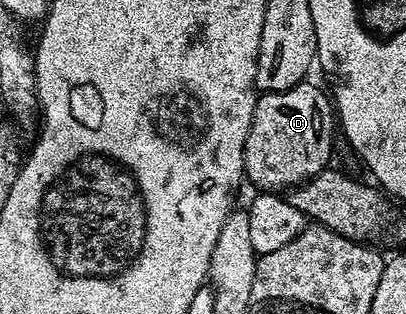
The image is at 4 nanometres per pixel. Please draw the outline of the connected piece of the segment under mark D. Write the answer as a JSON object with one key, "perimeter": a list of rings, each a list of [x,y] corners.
{"perimeter":[[[302,82],[296,84],[291,90],[283,90],[282,92],[267,92],[257,97],[257,105],[255,106],[255,118],[251,118],[251,130],[247,134],[247,142],[245,143],[245,153],[243,154],[243,162],[245,163],[244,179],[249,180],[257,187],[257,190],[288,190],[296,188],[310,180],[315,174],[319,174],[324,168],[330,167],[333,156],[333,128],[335,132],[335,105],[327,95],[324,87],[316,88],[310,82]]]}

